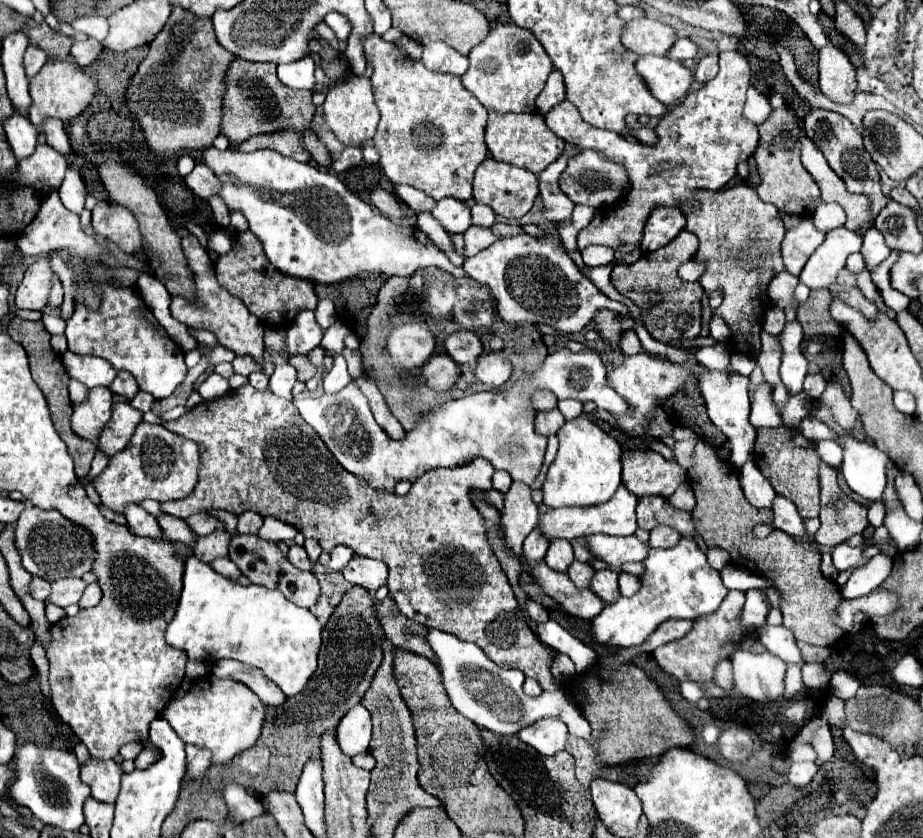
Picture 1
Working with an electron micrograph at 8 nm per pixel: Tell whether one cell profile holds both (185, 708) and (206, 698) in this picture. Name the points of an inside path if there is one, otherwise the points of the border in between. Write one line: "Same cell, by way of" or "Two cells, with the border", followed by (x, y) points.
Same cell, by way of (195, 698)

